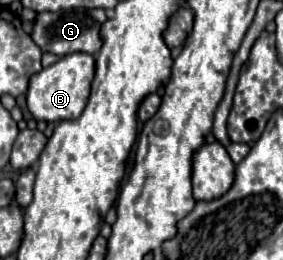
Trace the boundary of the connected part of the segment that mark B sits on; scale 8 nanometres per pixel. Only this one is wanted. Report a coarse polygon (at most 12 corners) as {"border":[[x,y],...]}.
{"border":[[66,54],[30,78],[36,120],[78,118],[94,78],[90,54]]}

